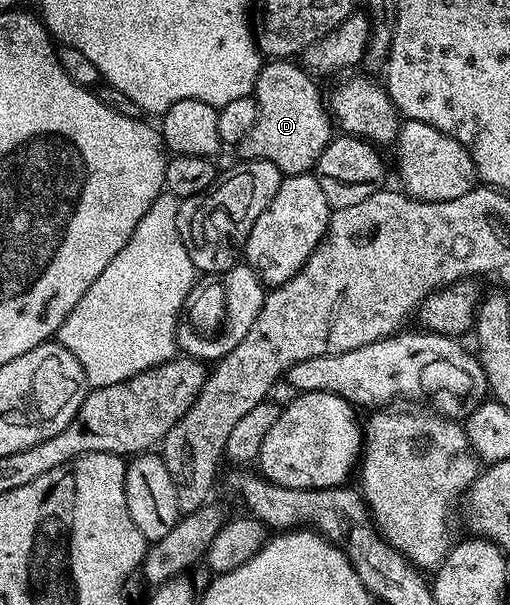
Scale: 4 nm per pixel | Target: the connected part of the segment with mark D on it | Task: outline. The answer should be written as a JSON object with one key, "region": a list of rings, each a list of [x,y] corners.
{"region":[[[275,59],[266,62],[253,86],[252,96],[257,100],[255,125],[251,125],[251,129],[241,139],[241,142],[236,144],[235,151],[241,154],[238,156],[242,160],[271,161],[271,165],[281,170],[282,176],[310,174],[316,168],[323,149],[335,135],[335,124],[329,114],[326,100],[323,98],[323,91],[321,95],[316,82],[318,83],[318,80],[310,72],[289,59]]]}

